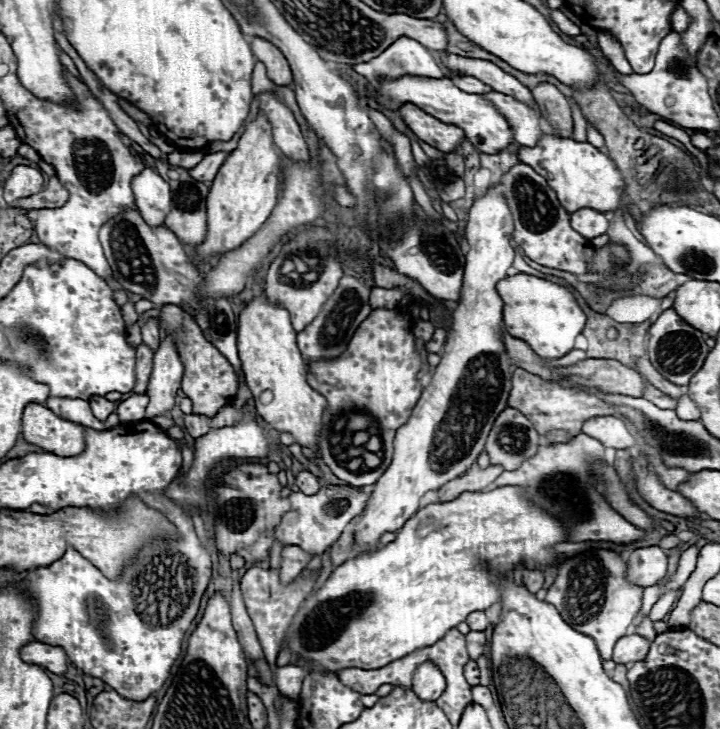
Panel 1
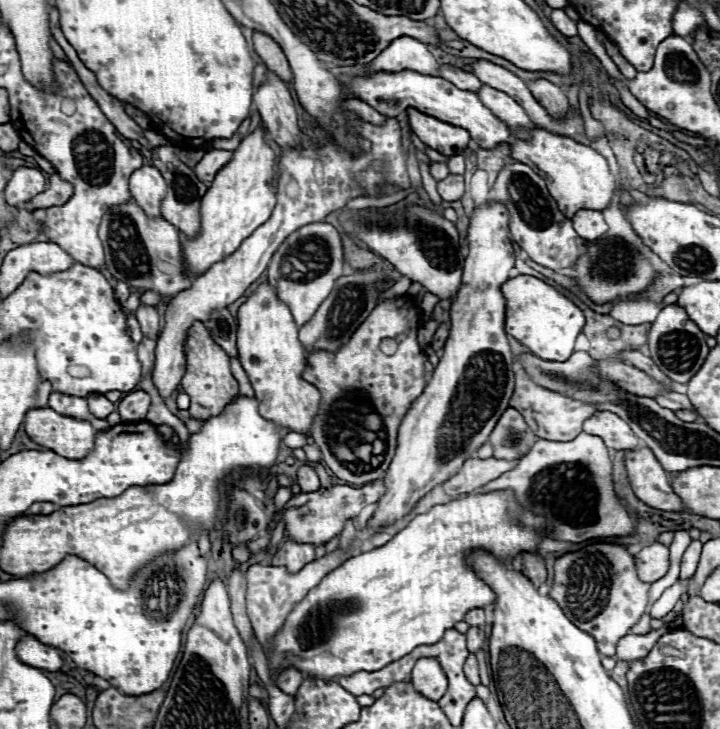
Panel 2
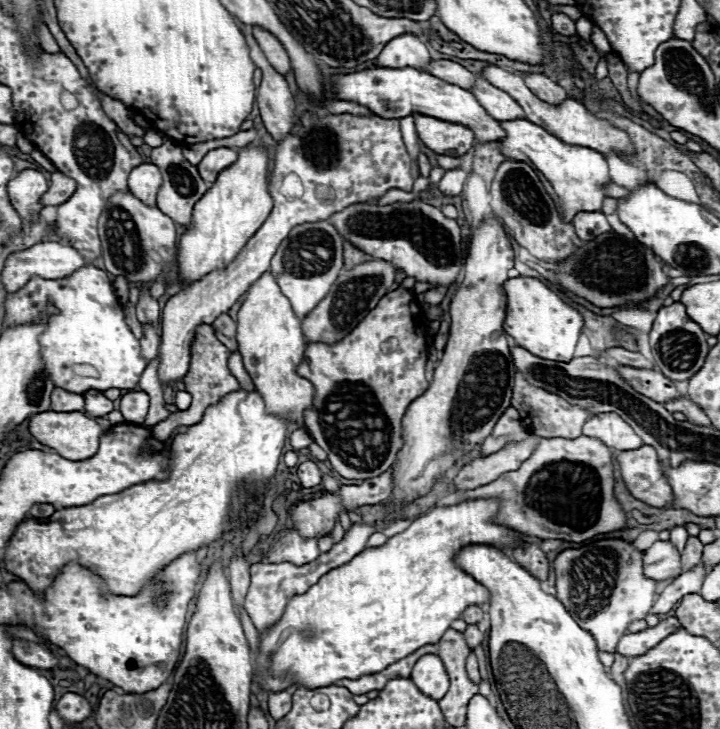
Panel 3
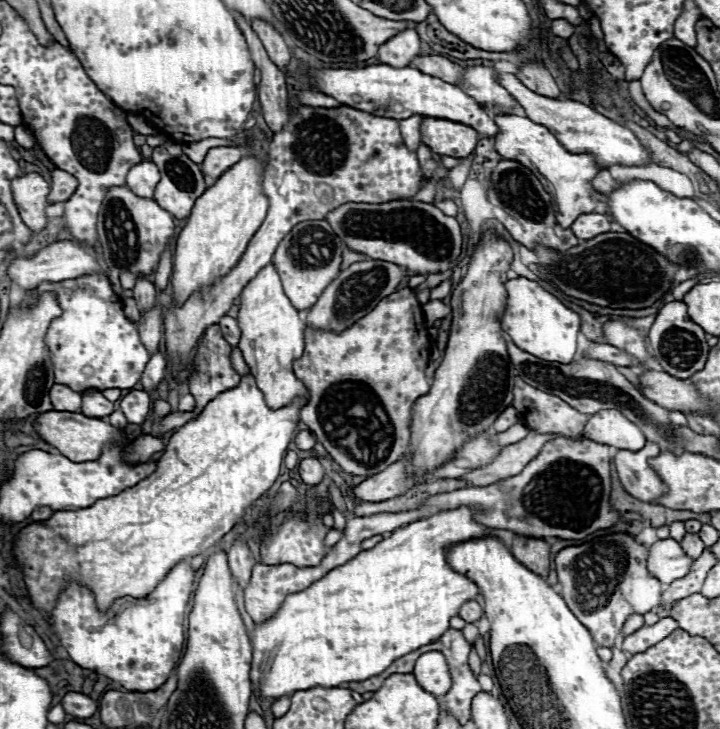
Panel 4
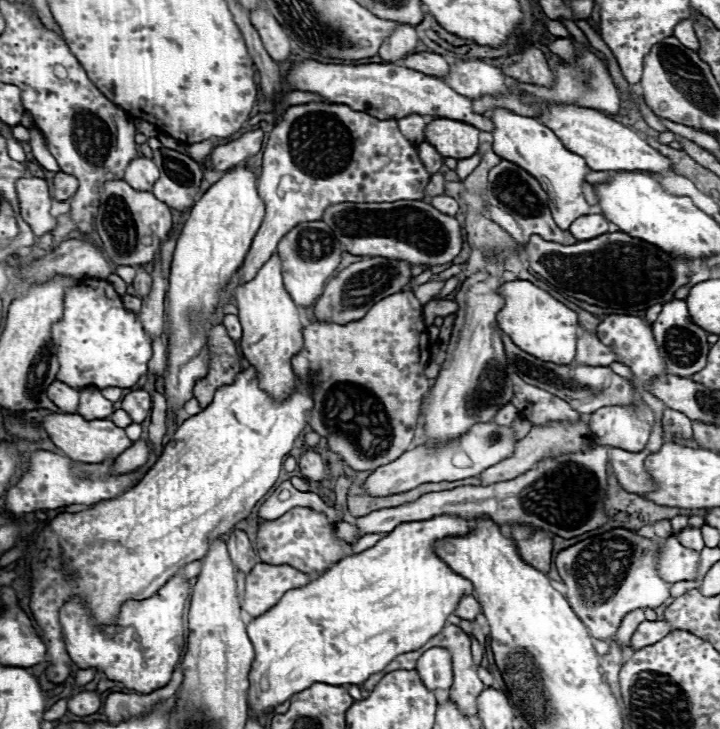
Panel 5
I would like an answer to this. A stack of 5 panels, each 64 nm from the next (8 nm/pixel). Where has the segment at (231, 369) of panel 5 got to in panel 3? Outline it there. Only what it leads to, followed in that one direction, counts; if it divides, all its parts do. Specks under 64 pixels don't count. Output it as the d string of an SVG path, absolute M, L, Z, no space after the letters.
M202 324L194 336L194 342L192 342L192 360L190 360L190 370L188 374L184 376L184 388L186 392L192 394L192 404L188 410L182 410L180 414L170 414L166 420L162 420L160 424L156 424L152 428L152 436L156 440L168 440L172 434L174 434L174 428L178 426L190 426L190 424L196 424L202 420L204 416L204 410L210 406L210 404L216 404L220 398L224 398L226 394L234 392L234 390L240 390L240 384L238 380L230 374L228 370L228 356L230 356L230 350L214 336L214 328L208 326L208 324Z

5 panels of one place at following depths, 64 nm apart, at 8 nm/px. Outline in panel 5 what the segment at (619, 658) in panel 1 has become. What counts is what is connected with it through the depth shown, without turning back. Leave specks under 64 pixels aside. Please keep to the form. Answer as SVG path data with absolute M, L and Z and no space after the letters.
M644 620L644 622L638 626L638 630L634 632L630 646L632 646L634 650L638 650L638 648L644 648L644 646L656 644L656 642L662 640L668 632L670 632L668 622L662 622L662 620L648 622L648 620Z

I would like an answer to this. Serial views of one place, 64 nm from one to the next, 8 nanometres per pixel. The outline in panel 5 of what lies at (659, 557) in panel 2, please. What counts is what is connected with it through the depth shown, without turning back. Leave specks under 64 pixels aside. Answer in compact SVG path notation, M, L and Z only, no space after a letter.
M670 536L662 544L658 572L666 582L676 584L698 580L698 566L700 566L700 552L684 548L674 536Z

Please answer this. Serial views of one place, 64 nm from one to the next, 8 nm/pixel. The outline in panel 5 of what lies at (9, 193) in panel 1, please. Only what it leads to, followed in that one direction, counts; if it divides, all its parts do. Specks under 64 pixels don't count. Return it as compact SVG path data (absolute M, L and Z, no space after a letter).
M20 178L16 182L16 192L20 200L20 214L30 224L36 236L50 234L56 228L56 218L52 218L52 198L46 180L42 178Z

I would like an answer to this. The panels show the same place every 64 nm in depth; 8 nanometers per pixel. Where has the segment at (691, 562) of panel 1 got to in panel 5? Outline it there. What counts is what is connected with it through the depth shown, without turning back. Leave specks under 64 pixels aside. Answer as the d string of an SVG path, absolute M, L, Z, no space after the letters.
M686 526L684 530L680 530L680 532L676 534L676 538L678 538L678 542L680 542L682 546L686 546L686 548L692 548L692 550L702 550L702 548L704 548L700 528L690 528L690 526Z

